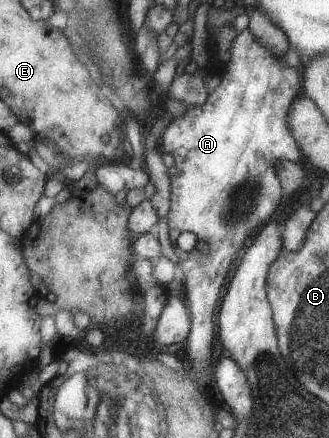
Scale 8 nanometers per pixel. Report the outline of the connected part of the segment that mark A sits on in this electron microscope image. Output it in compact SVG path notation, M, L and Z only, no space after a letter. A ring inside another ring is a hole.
M251 27L246 28L237 37L232 45L231 53L232 59L230 60L228 72L222 79L222 84L211 94L210 101L201 106L189 106L189 110L185 116L172 121L170 126L165 130L162 144L162 148L165 152L174 155L176 166L180 171L173 177L173 208L169 217L170 237L176 249L176 254L180 257L180 268L187 275L185 283L186 298L189 301L189 306L194 312L193 332L188 343L188 352L190 355L189 363L191 368L197 372L210 371L210 369L214 367L214 345L216 345L216 329L218 329L218 325L216 325L218 305L220 305L220 299L224 297L224 285L228 283L228 277L230 277L232 270L237 267L239 253L247 247L247 244L250 243L253 238L259 235L266 225L268 225L270 217L278 213L278 209L280 209L280 205L282 205L282 201L284 201L284 196L286 196L283 181L279 174L279 164L286 160L290 160L291 162L301 162L301 159L305 156L301 145L294 137L293 129L289 122L289 109L293 107L293 103L304 90L300 69L292 67L292 65L286 61L286 57L277 54L269 45L266 45L254 33L254 30ZM184 231L195 233L199 240L203 240L210 245L209 254L206 257L201 260L194 259L191 252L186 252L184 249L181 249L176 245L178 239L180 239L180 235L182 235Z

